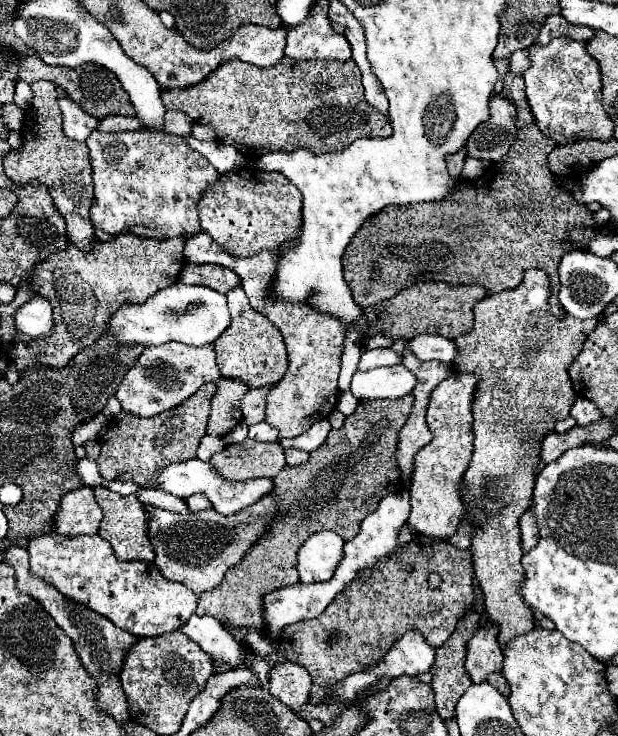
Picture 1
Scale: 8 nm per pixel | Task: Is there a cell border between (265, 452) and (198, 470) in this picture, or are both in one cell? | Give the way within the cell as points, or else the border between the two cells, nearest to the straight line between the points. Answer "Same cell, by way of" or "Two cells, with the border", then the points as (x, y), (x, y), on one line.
Two cells, with the border (210, 461), (224, 478), (233, 481), (246, 481), (249, 479), (256, 479), (259, 477), (273, 478)

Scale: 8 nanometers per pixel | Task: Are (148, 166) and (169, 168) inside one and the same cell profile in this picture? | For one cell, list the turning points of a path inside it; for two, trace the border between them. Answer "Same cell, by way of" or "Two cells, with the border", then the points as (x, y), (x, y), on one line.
Same cell, by way of (158, 167)

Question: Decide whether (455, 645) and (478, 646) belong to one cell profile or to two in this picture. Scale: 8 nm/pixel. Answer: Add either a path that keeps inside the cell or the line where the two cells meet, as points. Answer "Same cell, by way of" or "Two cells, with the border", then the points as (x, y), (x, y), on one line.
Two cells, with the border (472, 684), (471, 678), (464, 666), (466, 646), (473, 638), (475, 631), (483, 623)

